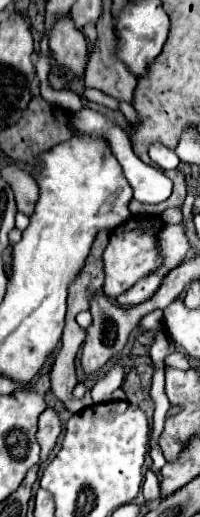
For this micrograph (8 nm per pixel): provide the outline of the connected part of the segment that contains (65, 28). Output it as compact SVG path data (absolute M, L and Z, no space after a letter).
M64 16L54 24L50 32L50 50L60 66L68 68L78 78L84 76L84 68L90 52L84 34L76 30L70 16Z

